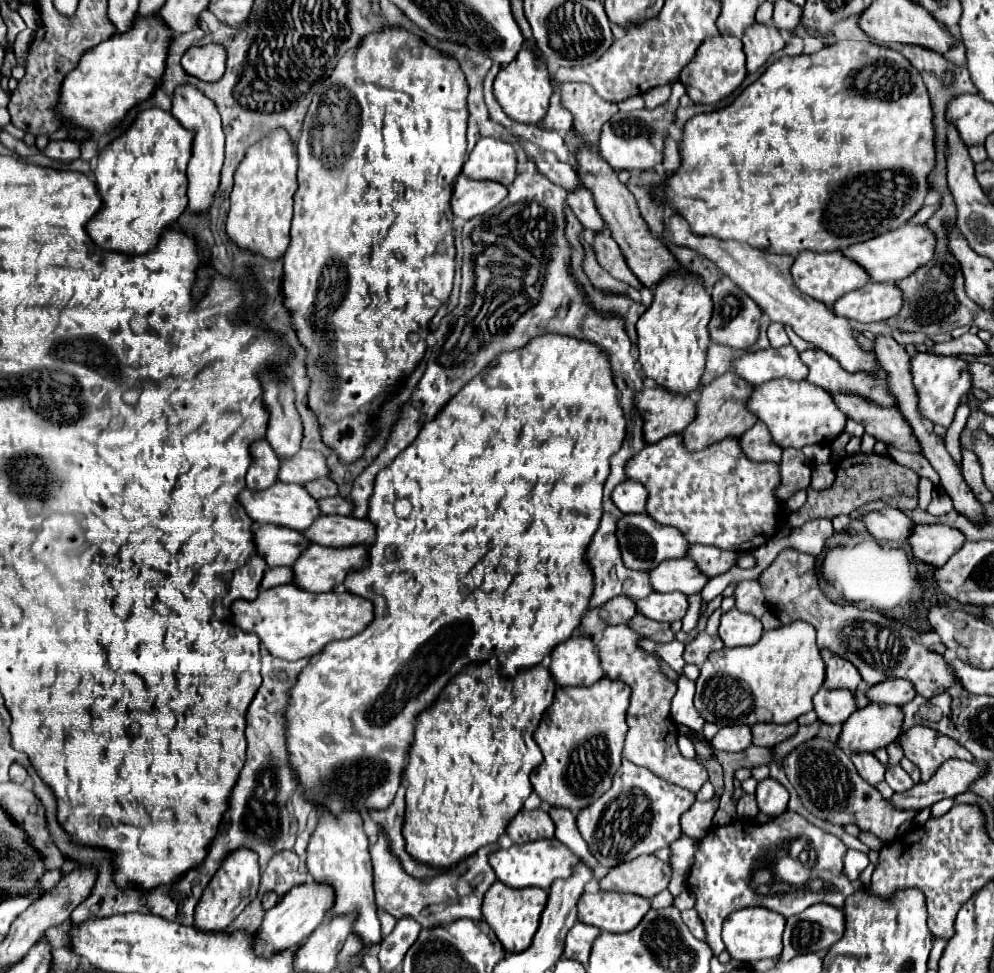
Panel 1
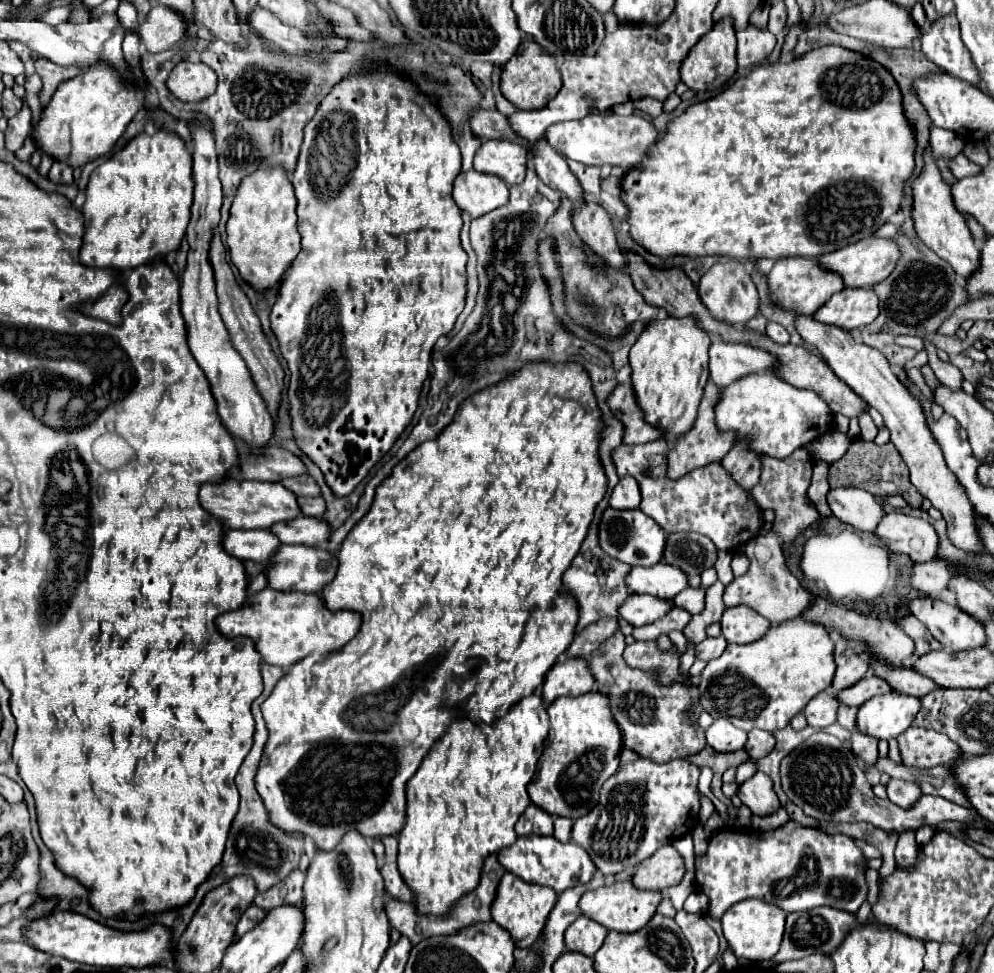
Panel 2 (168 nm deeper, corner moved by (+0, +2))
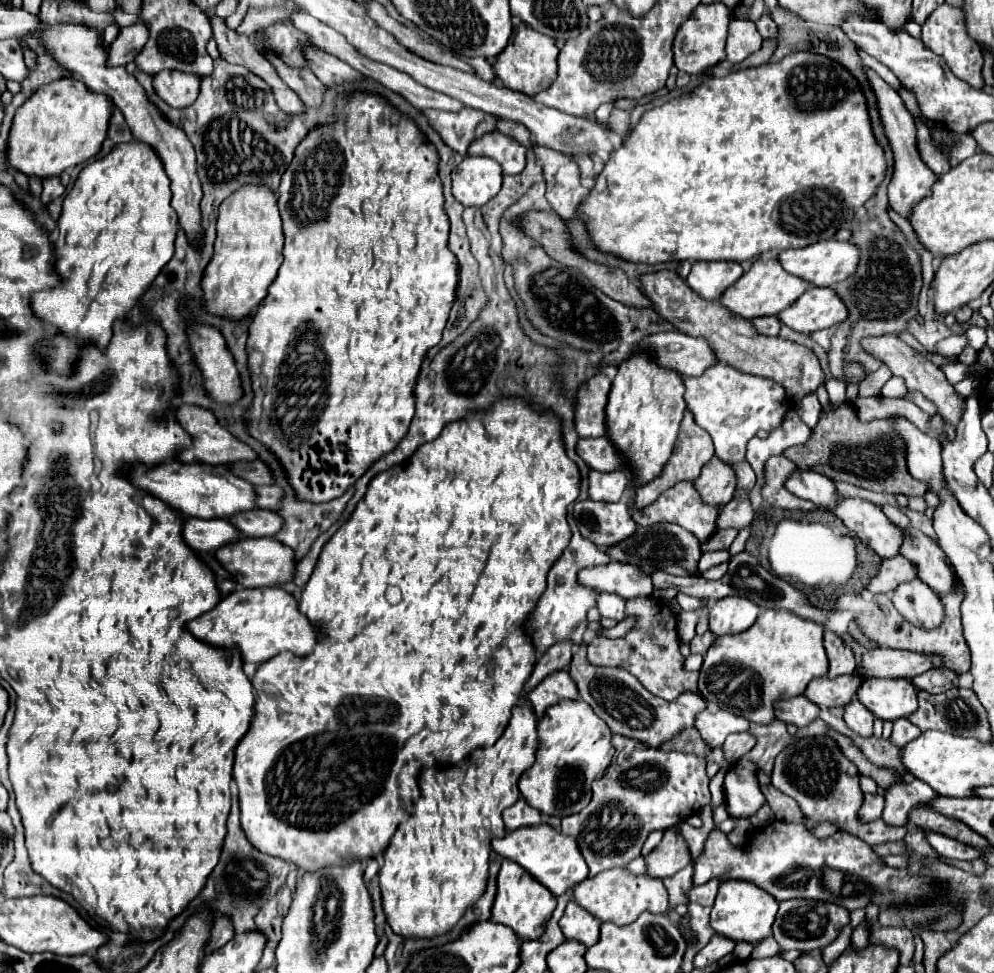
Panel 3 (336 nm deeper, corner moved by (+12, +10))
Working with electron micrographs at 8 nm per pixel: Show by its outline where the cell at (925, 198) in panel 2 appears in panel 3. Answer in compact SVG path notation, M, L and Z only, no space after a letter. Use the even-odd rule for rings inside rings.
M864 69L868 83L876 95L876 105L878 105L878 115L880 115L880 123L884 129L884 135L890 143L890 149L894 153L894 173L892 179L888 183L888 199L890 199L890 207L900 213L902 217L908 215L908 209L912 205L916 205L916 201L920 201L920 197L928 195L928 189L932 187L932 183L936 181L936 175L920 161L918 153L916 153L916 127L912 121L912 115L908 113L908 109L904 107L900 95L884 81L880 79L872 69Z

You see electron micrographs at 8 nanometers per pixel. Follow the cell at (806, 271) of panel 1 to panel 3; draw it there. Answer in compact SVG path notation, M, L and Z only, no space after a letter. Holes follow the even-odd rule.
M764 255L758 261L752 263L750 271L744 273L734 285L732 289L726 289L724 295L720 297L720 303L734 315L742 317L742 319L756 319L756 317L764 317L764 315L778 315L782 309L786 309L788 305L792 305L810 285L804 285L804 281L800 281L800 277L792 277L790 273L786 273L782 269L782 265L776 261L774 255Z

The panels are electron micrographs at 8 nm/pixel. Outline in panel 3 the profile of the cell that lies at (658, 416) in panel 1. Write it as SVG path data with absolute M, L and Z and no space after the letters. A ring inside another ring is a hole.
M596 373L582 383L574 395L574 417L578 437L604 437L604 405L608 403L610 379L604 373Z

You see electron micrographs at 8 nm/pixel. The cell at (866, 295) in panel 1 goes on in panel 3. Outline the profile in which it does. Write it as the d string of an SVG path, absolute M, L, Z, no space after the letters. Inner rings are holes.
M810 287L800 299L796 299L788 309L778 313L778 319L798 333L814 333L840 325L848 317L848 309L834 289Z

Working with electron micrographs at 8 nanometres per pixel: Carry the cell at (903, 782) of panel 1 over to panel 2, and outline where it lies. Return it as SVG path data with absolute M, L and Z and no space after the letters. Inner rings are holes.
M902 779L888 781L888 799L900 807L908 807L916 803L920 795L922 795L920 787L912 781L902 781Z

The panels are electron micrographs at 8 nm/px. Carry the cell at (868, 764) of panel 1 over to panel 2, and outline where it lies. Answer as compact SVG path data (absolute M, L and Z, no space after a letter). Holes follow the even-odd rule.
M852 733L852 751L856 757L860 757L864 761L866 767L874 767L878 761L878 743L872 737L864 737L862 733Z

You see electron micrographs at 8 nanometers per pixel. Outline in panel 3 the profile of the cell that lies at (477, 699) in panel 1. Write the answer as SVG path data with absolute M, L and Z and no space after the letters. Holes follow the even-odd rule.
M514 707L506 733L496 741L492 749L484 749L456 767L422 771L422 795L414 807L412 819L404 821L398 827L388 849L384 851L384 865L378 873L386 923L396 935L406 939L432 939L444 935L452 931L452 927L460 921L466 909L484 895L488 883L490 839L506 835L502 811L518 801L518 779L528 767L532 767L536 747L536 715L530 707Z

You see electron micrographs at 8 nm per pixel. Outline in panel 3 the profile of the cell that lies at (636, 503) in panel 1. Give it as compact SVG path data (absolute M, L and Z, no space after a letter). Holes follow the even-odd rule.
M590 471L588 495L592 501L620 501L624 489L628 487L628 477L624 471Z

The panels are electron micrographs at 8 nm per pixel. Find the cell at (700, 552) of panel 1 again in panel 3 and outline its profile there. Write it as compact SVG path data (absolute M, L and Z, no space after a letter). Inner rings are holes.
M660 523L654 527L638 527L634 535L628 539L606 547L606 553L612 557L612 561L630 563L636 567L642 567L646 571L654 571L656 565L678 565L686 569L690 575L698 573L698 559L700 559L700 541L692 537L686 529L682 529L676 523Z

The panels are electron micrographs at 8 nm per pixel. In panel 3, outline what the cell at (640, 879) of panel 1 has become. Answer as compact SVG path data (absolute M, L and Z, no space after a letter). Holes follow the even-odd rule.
M674 825L672 829L664 831L662 843L646 857L646 867L648 875L652 877L668 877L674 875L676 871L684 869L690 863L690 849L686 839L680 833L680 827Z

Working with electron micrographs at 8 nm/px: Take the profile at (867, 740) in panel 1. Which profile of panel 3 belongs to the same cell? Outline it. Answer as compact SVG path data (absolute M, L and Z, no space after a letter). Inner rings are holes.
M868 679L858 689L860 703L884 721L908 717L918 709L918 689L910 679Z

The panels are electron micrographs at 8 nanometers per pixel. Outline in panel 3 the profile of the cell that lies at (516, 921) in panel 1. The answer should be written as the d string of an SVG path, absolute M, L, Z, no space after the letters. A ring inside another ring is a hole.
M504 859L502 869L498 873L498 895L492 907L492 921L508 925L516 931L520 939L536 939L544 933L544 927L548 919L552 917L552 911L556 909L556 897L548 893L544 885L540 885L530 873L526 873L520 865L514 861Z

